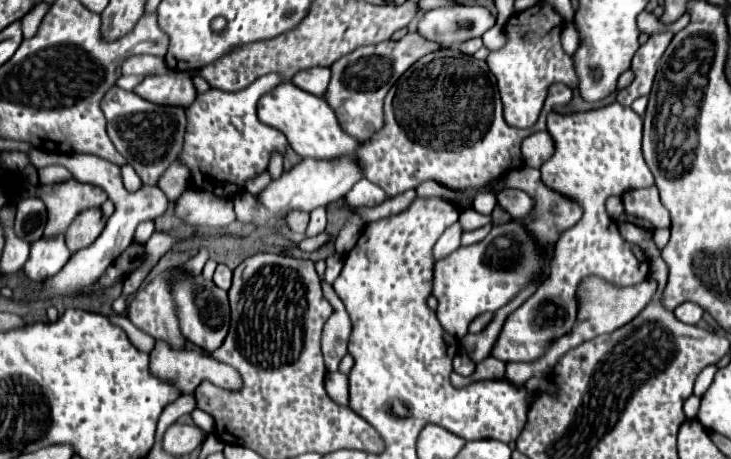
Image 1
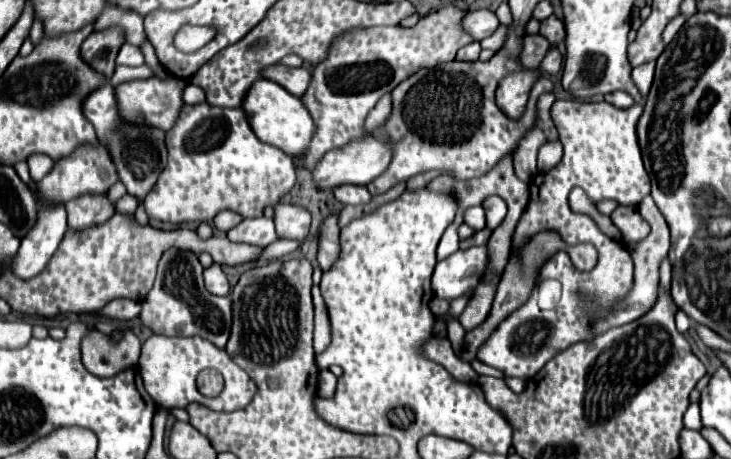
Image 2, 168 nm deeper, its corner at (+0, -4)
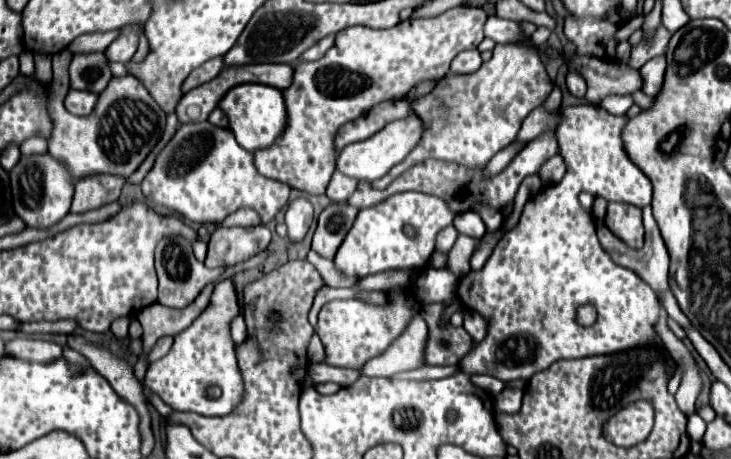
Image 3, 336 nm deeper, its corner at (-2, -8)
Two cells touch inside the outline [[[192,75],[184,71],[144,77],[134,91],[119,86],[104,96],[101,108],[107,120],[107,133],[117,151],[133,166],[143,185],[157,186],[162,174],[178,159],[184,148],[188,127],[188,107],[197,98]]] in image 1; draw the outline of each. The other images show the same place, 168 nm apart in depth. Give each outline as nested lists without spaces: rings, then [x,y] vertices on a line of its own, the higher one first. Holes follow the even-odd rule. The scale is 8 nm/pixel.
[[[184,71],[144,77],[134,92],[149,102],[160,105],[184,105],[189,107],[197,98],[192,75]]]
[[[119,86],[104,96],[101,108],[107,120],[107,133],[117,151],[133,166],[143,185],[157,186],[162,174],[178,159],[184,148],[188,127],[188,107],[160,105]]]

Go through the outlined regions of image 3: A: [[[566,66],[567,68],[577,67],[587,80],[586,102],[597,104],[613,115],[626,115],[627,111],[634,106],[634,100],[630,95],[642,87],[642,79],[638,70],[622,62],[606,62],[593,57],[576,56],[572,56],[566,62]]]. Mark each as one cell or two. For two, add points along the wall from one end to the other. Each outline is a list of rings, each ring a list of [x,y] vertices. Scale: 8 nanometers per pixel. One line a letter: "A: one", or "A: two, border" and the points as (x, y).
A: two, border (629, 95), (610, 93), (598, 104)

